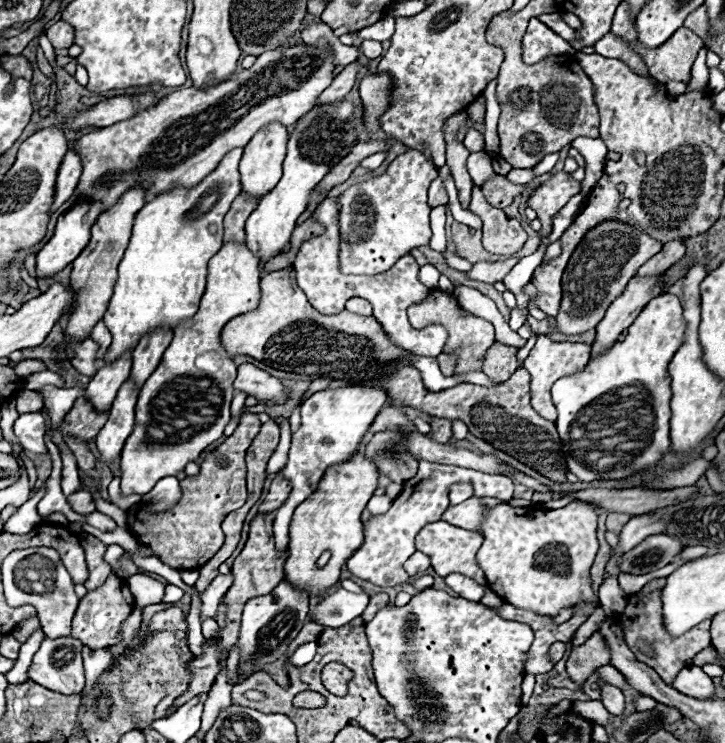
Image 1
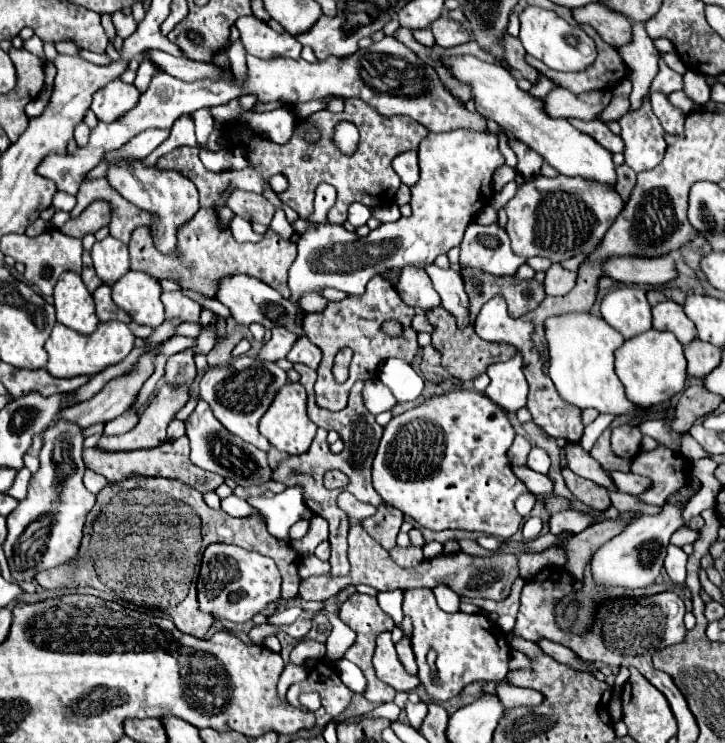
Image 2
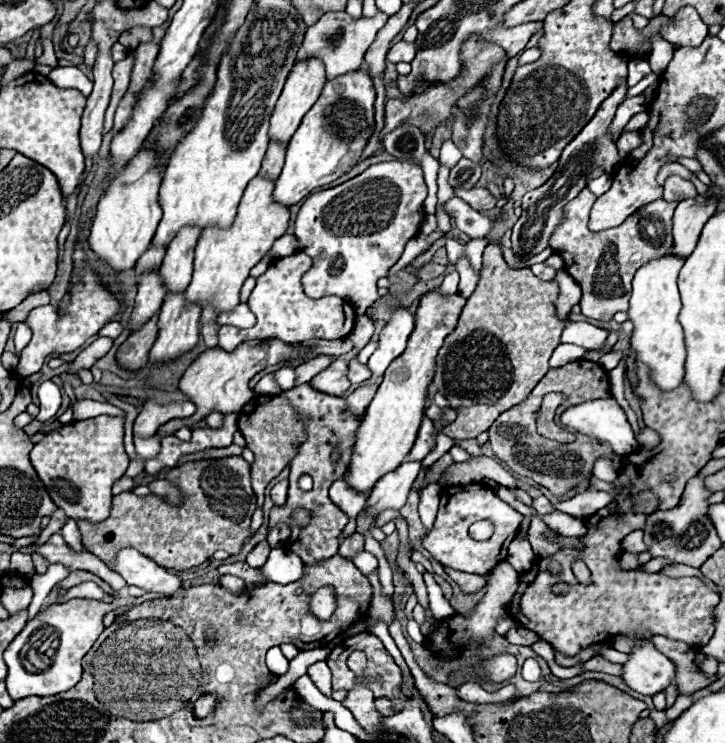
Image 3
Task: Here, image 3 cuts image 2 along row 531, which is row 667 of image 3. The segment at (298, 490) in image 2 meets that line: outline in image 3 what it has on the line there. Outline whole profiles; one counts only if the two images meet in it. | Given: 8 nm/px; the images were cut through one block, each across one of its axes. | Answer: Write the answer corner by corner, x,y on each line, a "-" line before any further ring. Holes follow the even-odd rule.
274,646
274,648
268,650
266,664
268,664
270,672
276,674
276,676
282,676
282,674
288,672
288,660
286,660
286,656
282,654
282,650
278,646

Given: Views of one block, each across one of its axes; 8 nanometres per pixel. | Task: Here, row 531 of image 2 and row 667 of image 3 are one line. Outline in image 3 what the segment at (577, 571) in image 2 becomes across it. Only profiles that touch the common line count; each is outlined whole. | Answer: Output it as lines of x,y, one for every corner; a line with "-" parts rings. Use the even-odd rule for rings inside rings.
598,656
590,658
584,664
584,672
588,672
588,670
592,670
592,672
606,672
606,674
614,674
614,676
622,674
622,666
620,664
612,664
612,662
608,662
604,658
598,658

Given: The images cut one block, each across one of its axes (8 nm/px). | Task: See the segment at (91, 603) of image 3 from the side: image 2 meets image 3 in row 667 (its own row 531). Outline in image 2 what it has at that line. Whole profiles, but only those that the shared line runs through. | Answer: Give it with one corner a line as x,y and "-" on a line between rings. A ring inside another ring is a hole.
58,422
44,432
40,470
32,474
28,496
20,500
18,508
6,518
8,538
4,542
4,552
10,572
18,582
30,582
42,570
72,562
80,550
86,514
96,504
96,496
82,484
86,470
82,460
82,442
84,438
80,428
68,422

